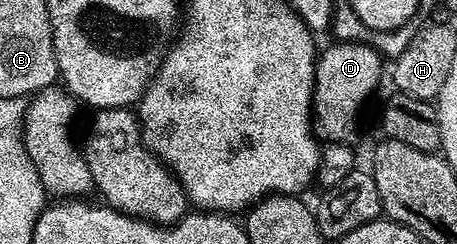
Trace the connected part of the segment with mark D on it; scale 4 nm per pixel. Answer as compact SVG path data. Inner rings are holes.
M331 42L327 49L320 51L315 65L315 85L311 95L311 114L313 128L316 133L324 132L326 138L333 144L351 144L354 136L359 132L359 119L363 116L363 107L367 99L379 88L379 79L385 76L385 60L377 50L367 44L344 44Z

